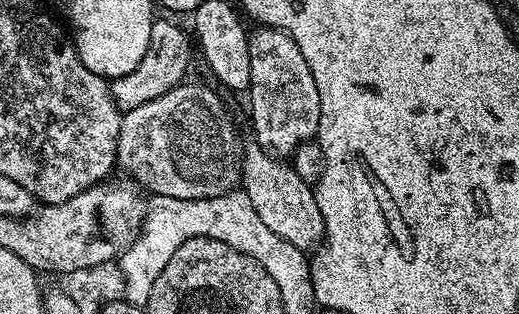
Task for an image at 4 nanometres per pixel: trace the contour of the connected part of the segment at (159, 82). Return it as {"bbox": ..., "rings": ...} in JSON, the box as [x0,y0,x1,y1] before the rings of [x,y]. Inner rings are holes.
{"bbox":[110,17,191,112],"rings":[[[159,17],[152,24],[152,36],[148,52],[144,52],[144,60],[140,60],[140,64],[136,64],[128,76],[120,76],[110,82],[110,94],[123,112],[140,108],[140,104],[148,104],[148,100],[156,100],[156,96],[164,96],[164,92],[183,85],[185,78],[182,77],[190,70],[191,35],[187,31],[186,35],[176,23],[169,22],[174,20],[166,18]]]}

